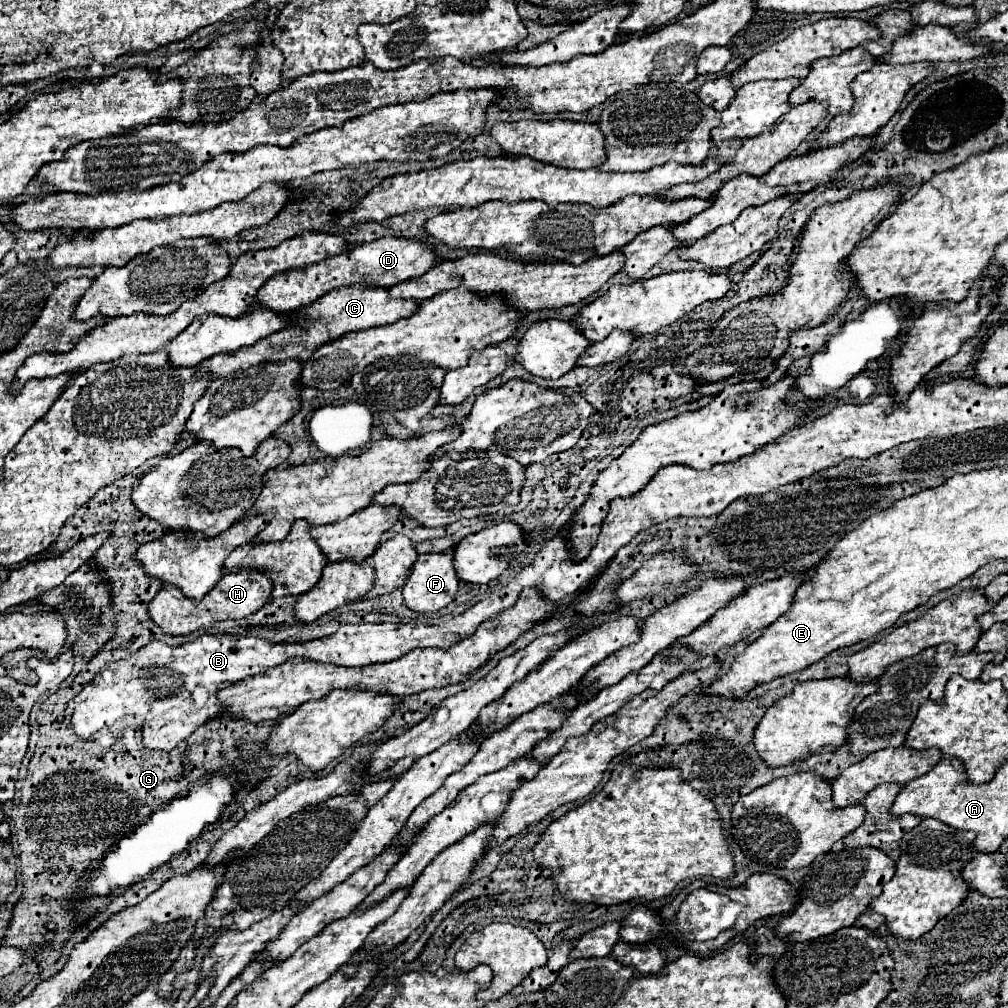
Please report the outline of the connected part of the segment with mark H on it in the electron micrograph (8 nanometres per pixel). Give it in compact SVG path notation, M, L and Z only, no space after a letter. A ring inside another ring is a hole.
M242 570L238 574L224 574L220 582L206 594L204 600L192 602L180 594L174 586L164 586L156 598L148 604L148 616L150 620L168 636L184 636L190 632L196 632L198 628L208 628L222 620L240 620L244 616L254 614L260 610L272 590L272 580L266 574L260 574L256 570Z

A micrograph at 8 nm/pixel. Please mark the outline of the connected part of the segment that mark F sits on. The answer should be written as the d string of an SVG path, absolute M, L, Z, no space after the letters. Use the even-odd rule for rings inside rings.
M428 552L428 554L420 554L418 560L414 562L412 570L410 570L410 576L404 584L404 604L414 610L414 612L420 612L420 614L426 614L426 612L438 612L442 608L446 608L456 592L458 592L458 586L460 586L460 580L456 578L456 572L454 572L454 564L452 564L452 554L450 552Z

